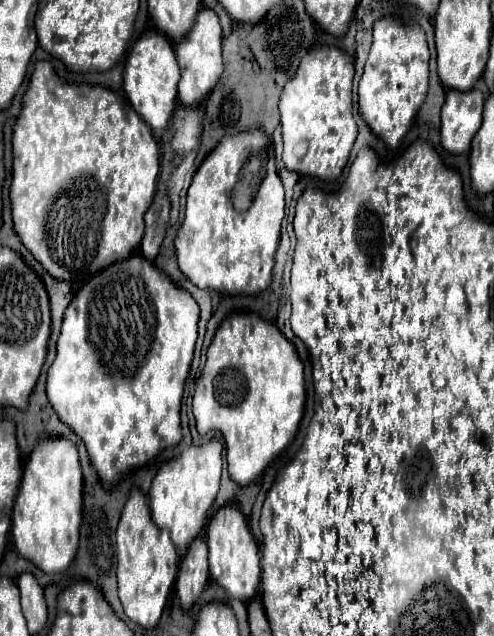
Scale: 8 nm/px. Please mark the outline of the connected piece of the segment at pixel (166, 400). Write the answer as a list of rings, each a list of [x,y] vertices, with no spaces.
[[[140,254],[96,274],[70,302],[58,338],[58,354],[48,370],[48,398],[58,418],[84,440],[106,490],[112,490],[124,474],[148,464],[162,450],[180,444],[180,406],[198,336],[196,324],[196,300]]]

